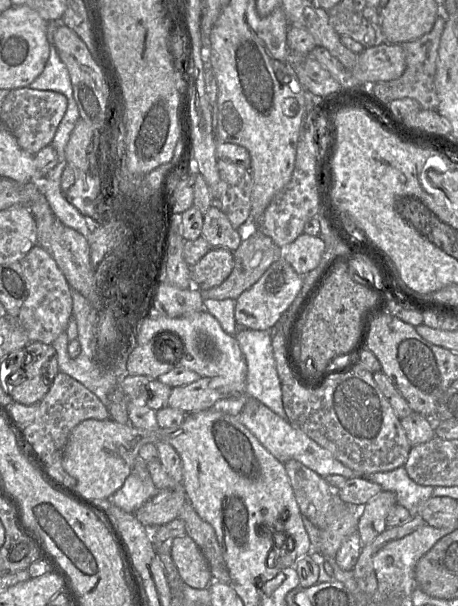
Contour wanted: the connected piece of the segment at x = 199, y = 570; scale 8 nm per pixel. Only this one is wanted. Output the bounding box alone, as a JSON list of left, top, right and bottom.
[171,537,213,589]

